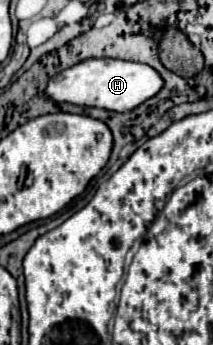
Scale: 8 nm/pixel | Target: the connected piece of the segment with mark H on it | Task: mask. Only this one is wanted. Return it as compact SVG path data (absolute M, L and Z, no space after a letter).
M87 59L53 77L47 85L47 95L49 99L59 103L67 101L83 107L99 107L115 113L125 113L149 101L161 89L163 89L161 75L145 63L123 59Z

